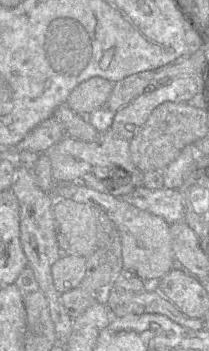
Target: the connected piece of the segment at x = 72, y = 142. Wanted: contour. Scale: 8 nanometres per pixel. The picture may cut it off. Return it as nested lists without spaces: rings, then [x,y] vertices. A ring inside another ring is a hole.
[[[109,129],[101,132],[100,138],[95,142],[85,142],[65,136],[46,151],[52,166],[52,176],[57,184],[80,182],[87,173],[92,173],[104,185],[105,192],[115,197],[127,195],[136,188],[135,179],[122,165],[133,165],[130,153],[130,141],[116,136]]]

